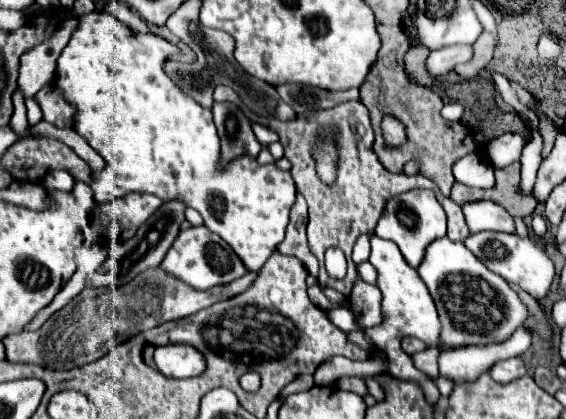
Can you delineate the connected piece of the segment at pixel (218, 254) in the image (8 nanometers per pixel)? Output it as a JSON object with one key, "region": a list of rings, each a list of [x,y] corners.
{"region":[[[192,226],[188,230],[180,230],[178,238],[174,240],[174,244],[166,254],[166,260],[162,262],[162,268],[196,290],[208,290],[220,284],[228,284],[236,278],[242,278],[248,272],[244,270],[244,264],[240,264],[240,258],[234,254],[234,250],[220,236],[212,234],[204,226]]]}

